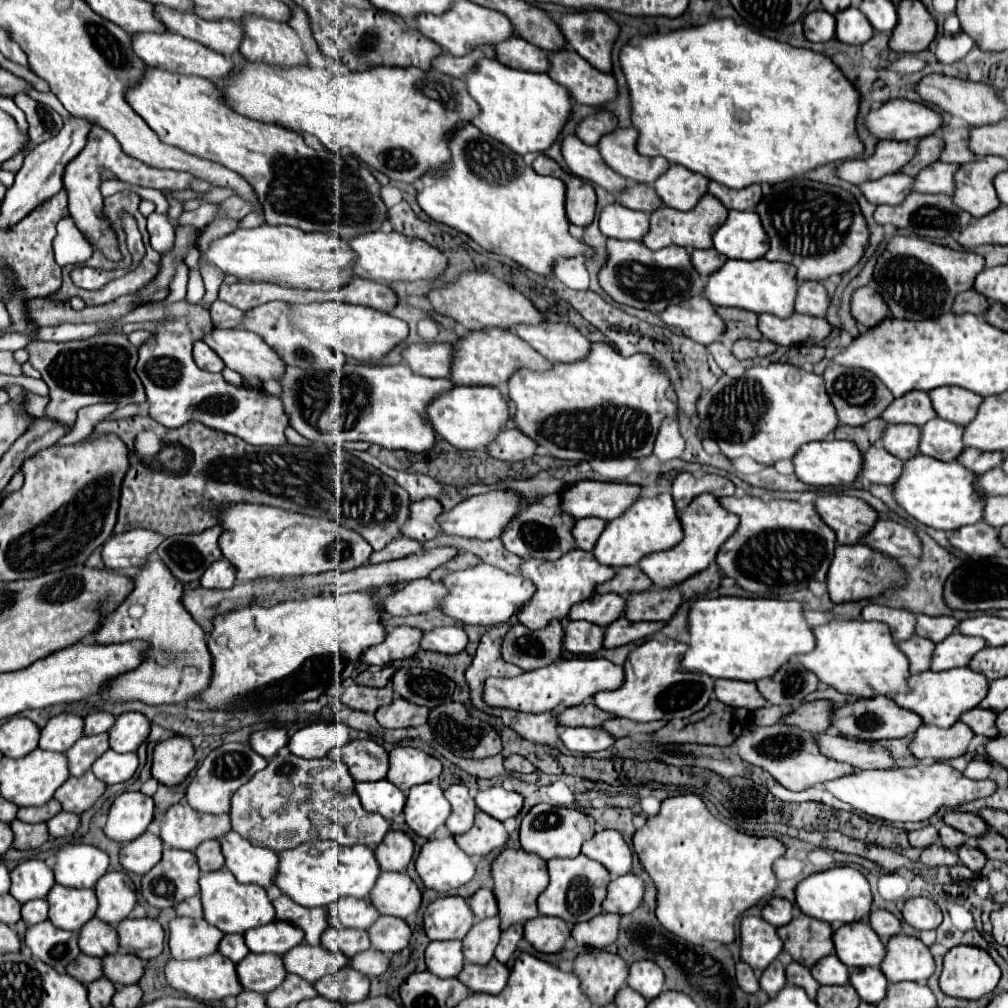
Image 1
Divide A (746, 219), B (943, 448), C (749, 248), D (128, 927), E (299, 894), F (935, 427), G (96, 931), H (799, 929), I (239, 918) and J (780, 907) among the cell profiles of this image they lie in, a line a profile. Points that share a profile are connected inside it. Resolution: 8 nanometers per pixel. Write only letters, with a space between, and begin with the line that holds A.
A C
B F
D
E
G
H
I
J

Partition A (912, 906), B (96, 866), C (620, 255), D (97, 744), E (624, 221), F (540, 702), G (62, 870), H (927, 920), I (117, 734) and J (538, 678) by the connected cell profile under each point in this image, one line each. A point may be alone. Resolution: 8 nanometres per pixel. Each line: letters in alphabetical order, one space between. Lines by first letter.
A H
B G
C
D
E
F J
I

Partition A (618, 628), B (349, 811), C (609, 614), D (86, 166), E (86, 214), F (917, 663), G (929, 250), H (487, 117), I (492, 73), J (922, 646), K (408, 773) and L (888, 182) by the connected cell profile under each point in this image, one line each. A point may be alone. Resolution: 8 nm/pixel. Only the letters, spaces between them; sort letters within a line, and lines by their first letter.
A
B
C
D E
F J
G
H I
K
L

